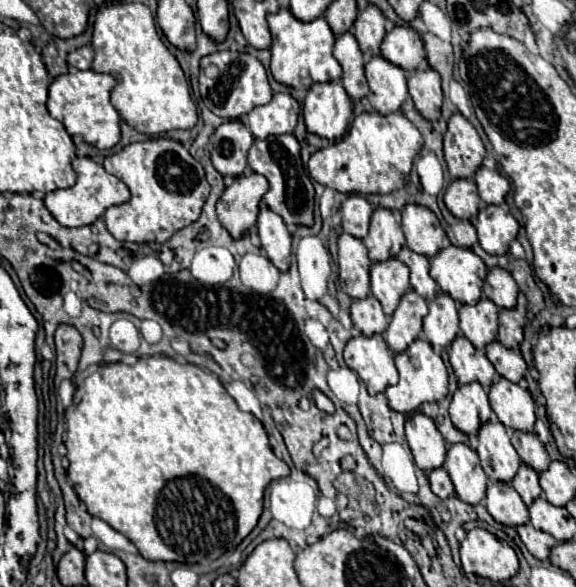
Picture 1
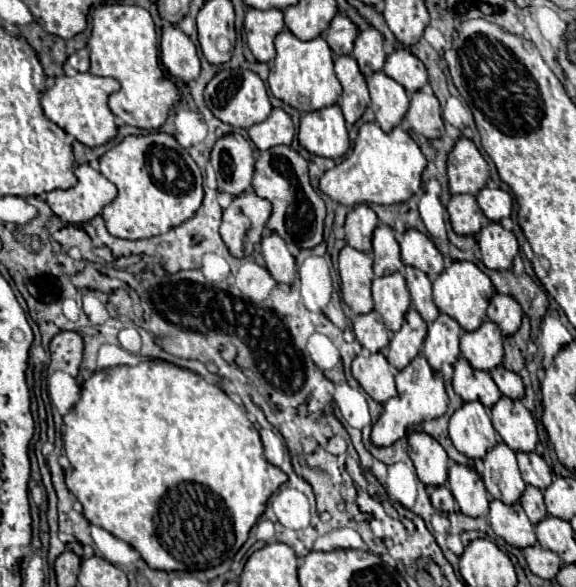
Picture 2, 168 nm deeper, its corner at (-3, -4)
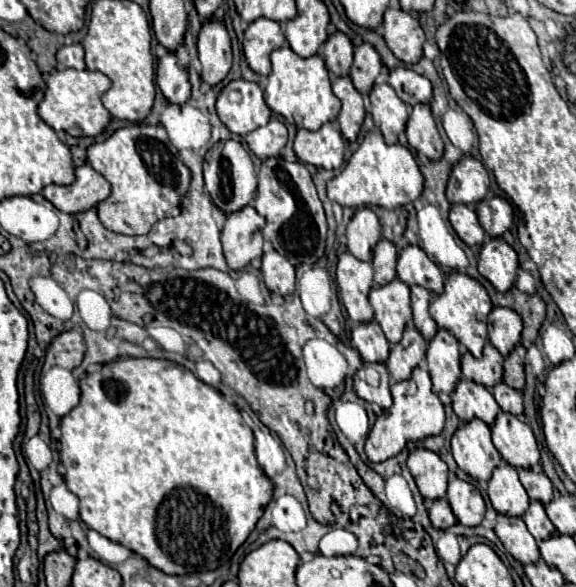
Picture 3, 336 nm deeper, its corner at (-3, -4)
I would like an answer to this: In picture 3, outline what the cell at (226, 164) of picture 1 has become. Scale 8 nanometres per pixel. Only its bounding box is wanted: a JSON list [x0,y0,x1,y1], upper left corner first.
[204,140,258,214]

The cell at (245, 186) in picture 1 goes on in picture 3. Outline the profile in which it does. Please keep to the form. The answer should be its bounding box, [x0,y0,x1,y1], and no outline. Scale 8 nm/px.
[222,206,264,270]

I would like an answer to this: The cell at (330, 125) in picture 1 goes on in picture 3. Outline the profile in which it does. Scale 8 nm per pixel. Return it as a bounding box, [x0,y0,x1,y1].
[294,122,344,168]

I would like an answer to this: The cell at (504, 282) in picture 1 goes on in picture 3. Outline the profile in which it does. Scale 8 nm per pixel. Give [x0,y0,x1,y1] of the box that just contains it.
[488,308,522,356]

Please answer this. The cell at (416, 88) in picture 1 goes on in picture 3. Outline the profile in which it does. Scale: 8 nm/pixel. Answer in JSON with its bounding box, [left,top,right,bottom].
[406,104,444,160]

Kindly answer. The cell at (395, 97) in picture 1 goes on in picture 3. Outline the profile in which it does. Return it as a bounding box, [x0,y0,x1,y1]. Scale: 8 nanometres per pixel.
[368,84,408,144]

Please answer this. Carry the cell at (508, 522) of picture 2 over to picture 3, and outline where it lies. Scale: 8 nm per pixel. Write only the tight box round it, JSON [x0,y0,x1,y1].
[494,514,540,564]

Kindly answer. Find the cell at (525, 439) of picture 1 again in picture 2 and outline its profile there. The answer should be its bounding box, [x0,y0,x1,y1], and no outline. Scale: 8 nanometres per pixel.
[518,452,552,490]

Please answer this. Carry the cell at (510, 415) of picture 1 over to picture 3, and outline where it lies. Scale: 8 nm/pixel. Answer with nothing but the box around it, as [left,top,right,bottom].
[492,412,540,468]

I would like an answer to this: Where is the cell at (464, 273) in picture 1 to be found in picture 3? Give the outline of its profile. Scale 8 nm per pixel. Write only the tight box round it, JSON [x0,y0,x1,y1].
[430,272,492,356]

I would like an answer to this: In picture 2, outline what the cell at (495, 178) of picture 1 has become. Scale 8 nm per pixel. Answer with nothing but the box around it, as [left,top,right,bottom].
[476,188,512,222]

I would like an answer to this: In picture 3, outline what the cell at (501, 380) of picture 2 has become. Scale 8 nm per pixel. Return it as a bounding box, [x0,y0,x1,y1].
[492,382,524,416]

